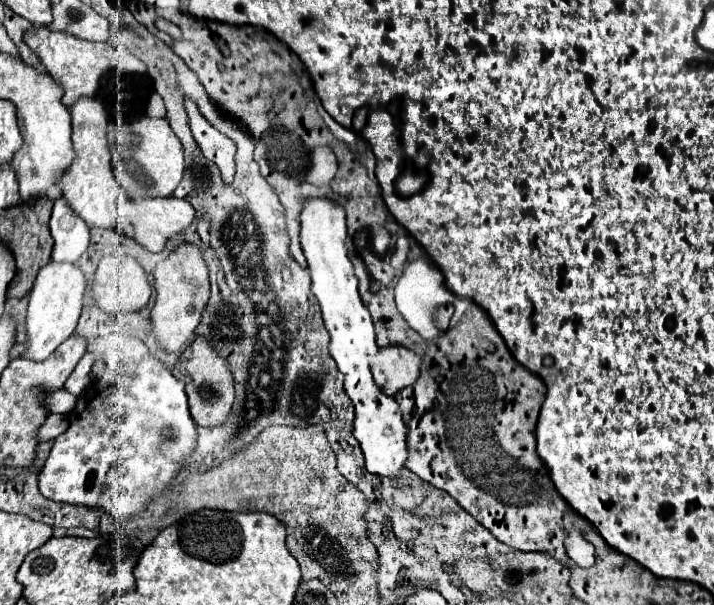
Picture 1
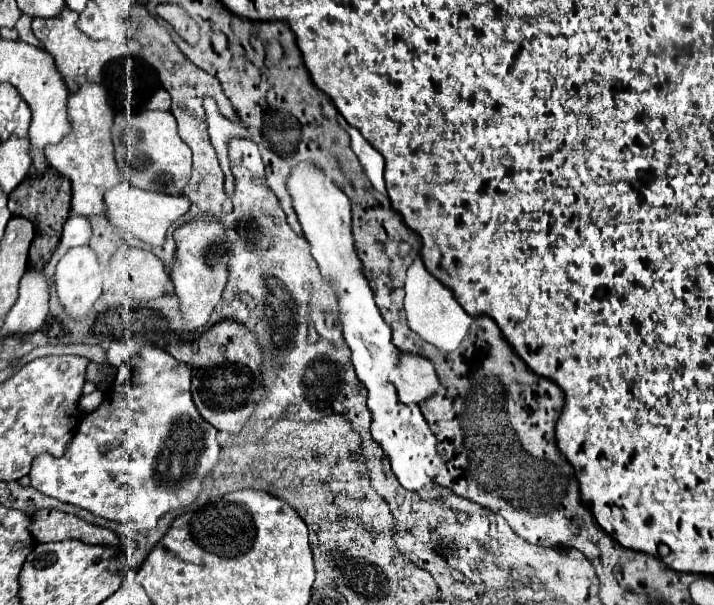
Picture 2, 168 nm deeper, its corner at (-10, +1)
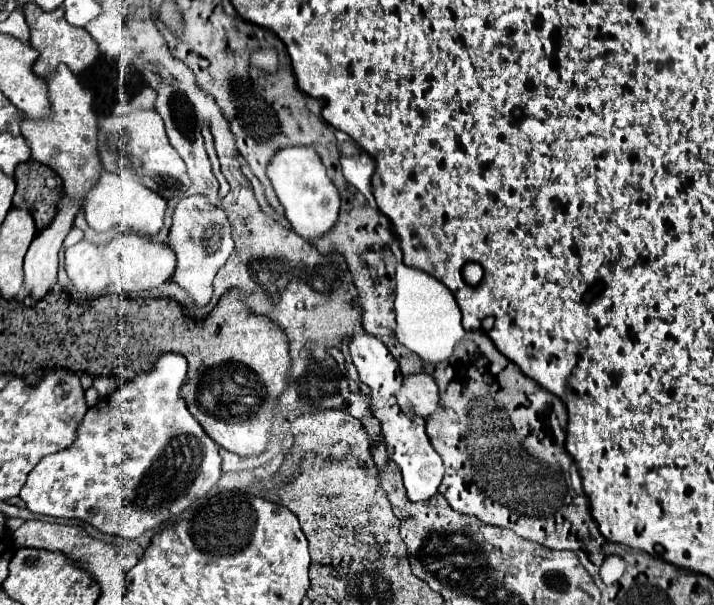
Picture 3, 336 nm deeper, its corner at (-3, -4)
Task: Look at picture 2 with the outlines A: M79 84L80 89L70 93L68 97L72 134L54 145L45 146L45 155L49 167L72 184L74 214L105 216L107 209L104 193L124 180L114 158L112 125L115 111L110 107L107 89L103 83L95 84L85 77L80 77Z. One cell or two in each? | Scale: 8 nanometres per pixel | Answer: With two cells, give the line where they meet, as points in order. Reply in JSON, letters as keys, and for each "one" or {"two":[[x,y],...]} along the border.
{"A":"one"}

